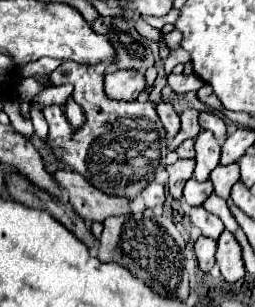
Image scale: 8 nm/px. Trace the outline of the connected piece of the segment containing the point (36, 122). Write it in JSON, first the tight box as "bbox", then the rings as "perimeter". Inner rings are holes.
{"bbox":[31,105,48,142],"perimeter":[[[31,105],[31,122],[34,127],[35,134],[44,142],[47,141],[48,124],[39,108]]]}

